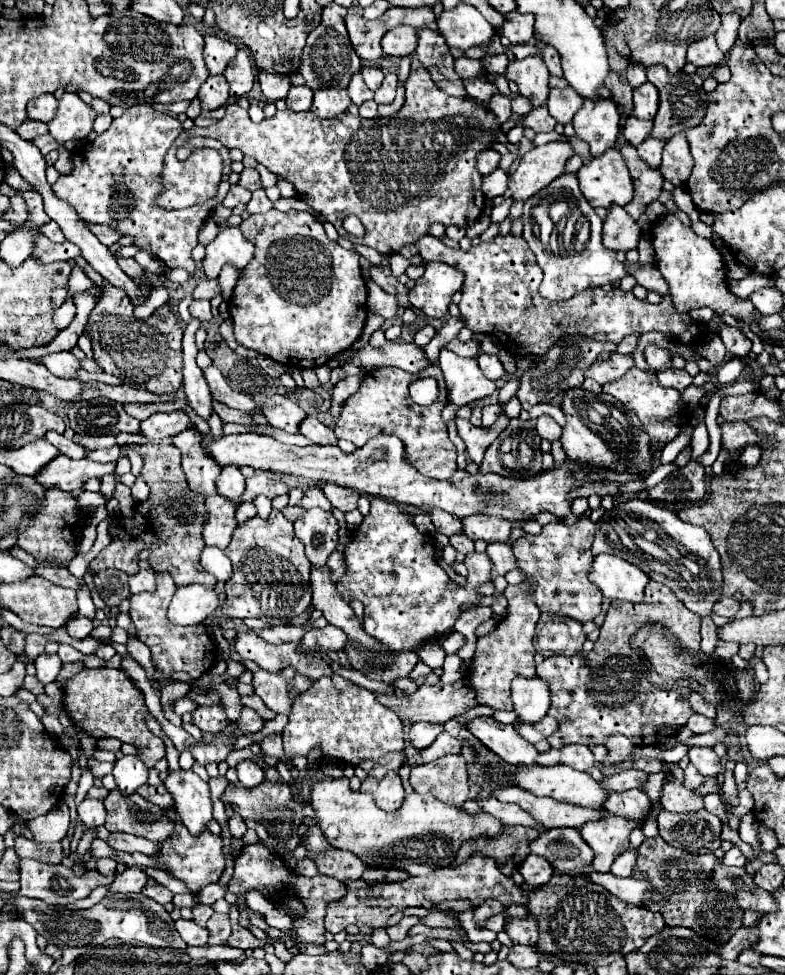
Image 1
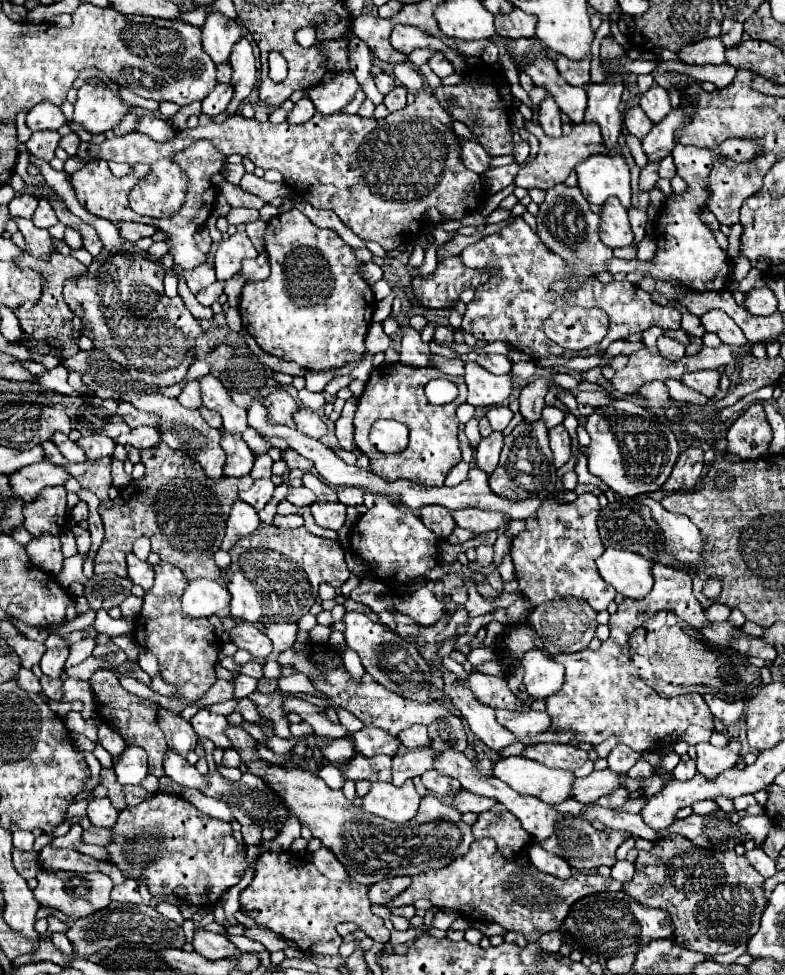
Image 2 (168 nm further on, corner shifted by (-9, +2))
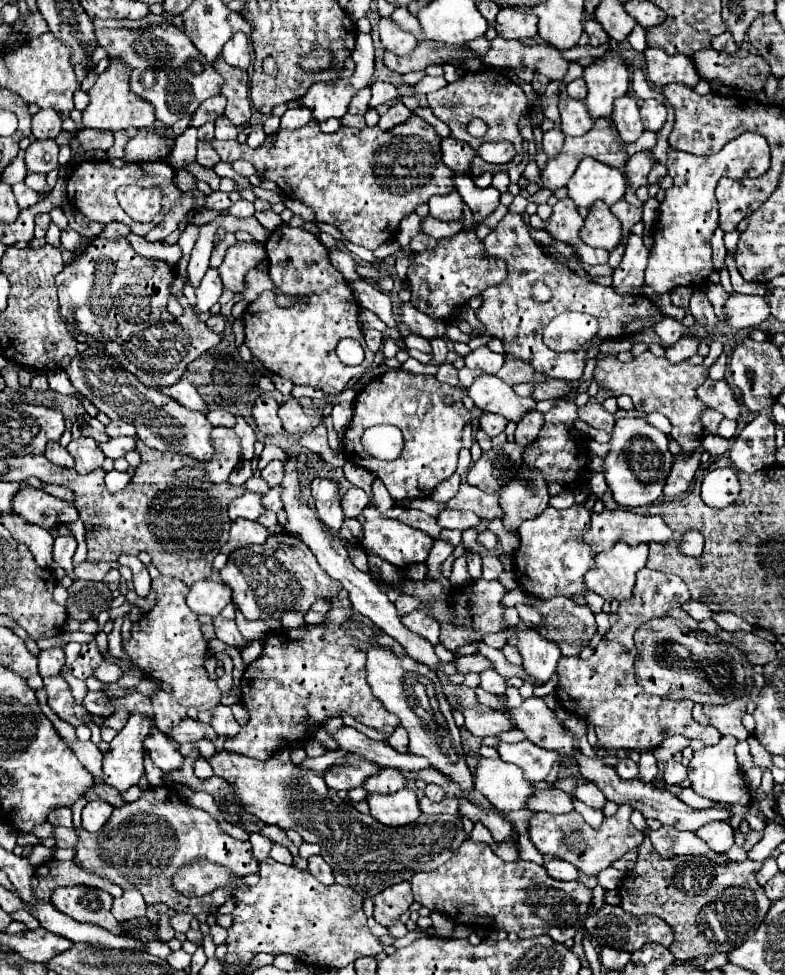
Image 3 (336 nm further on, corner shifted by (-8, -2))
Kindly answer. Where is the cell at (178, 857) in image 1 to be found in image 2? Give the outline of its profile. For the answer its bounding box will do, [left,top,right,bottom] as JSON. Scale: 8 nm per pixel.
[105,792,249,908]

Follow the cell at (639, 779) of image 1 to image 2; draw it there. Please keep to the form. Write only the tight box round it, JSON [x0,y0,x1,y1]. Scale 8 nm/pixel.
[571,768,627,804]

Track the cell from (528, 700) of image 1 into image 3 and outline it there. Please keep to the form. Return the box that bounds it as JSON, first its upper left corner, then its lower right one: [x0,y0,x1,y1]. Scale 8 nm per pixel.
[518,628,562,684]

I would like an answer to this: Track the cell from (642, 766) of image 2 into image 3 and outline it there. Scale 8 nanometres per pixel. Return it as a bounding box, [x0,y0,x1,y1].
[616,758,640,780]

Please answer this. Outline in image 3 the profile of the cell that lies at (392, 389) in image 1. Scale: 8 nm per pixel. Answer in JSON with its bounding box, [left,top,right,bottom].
[344,368,470,500]

